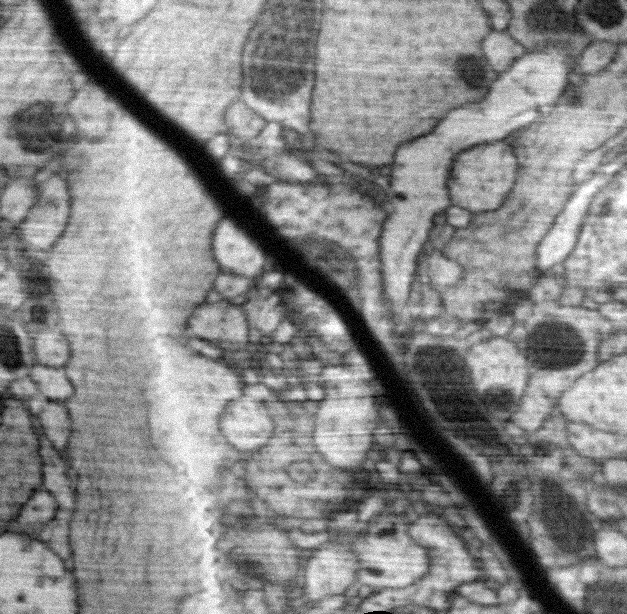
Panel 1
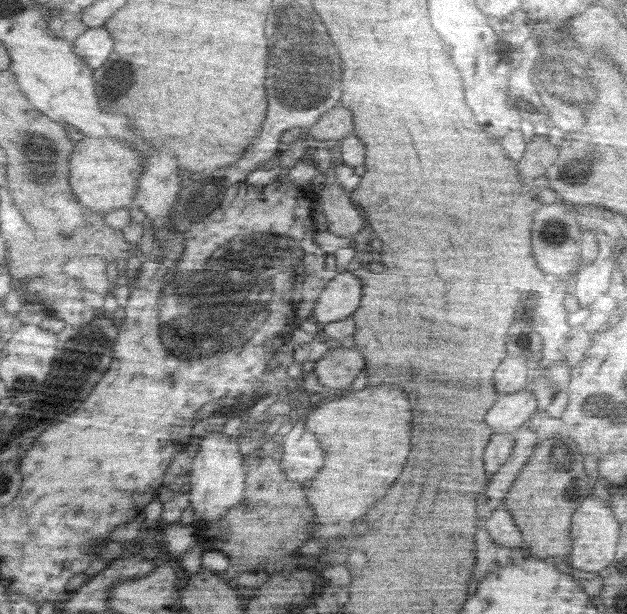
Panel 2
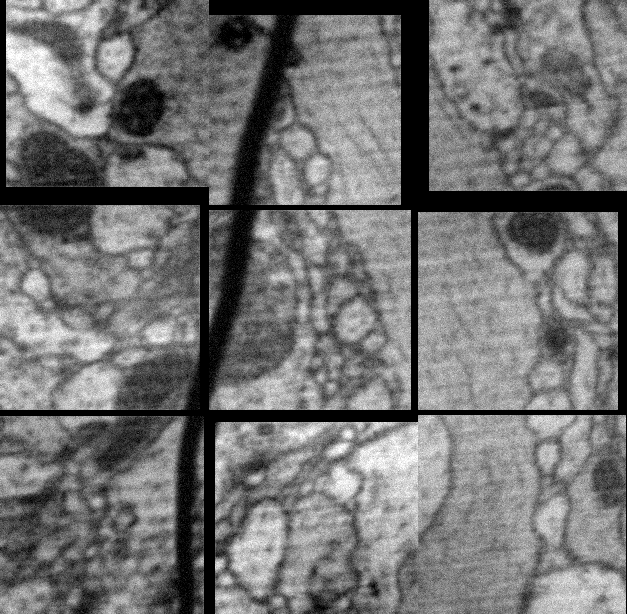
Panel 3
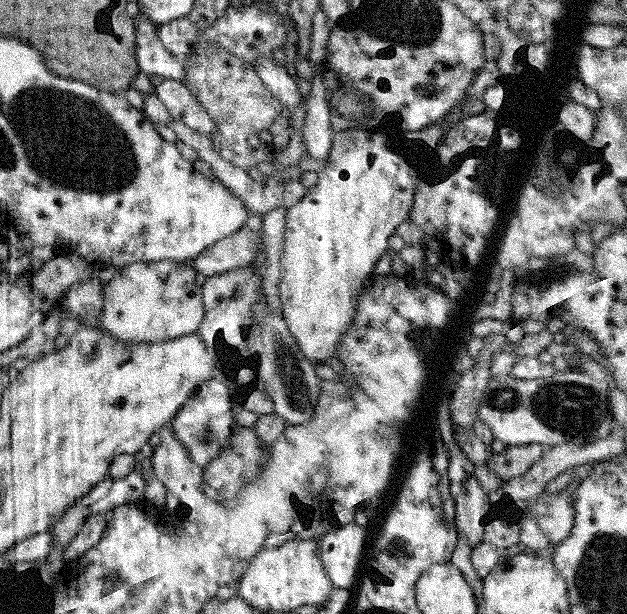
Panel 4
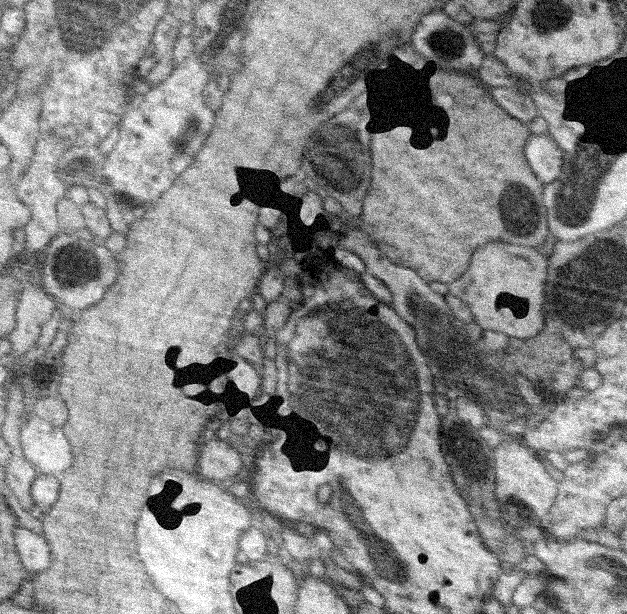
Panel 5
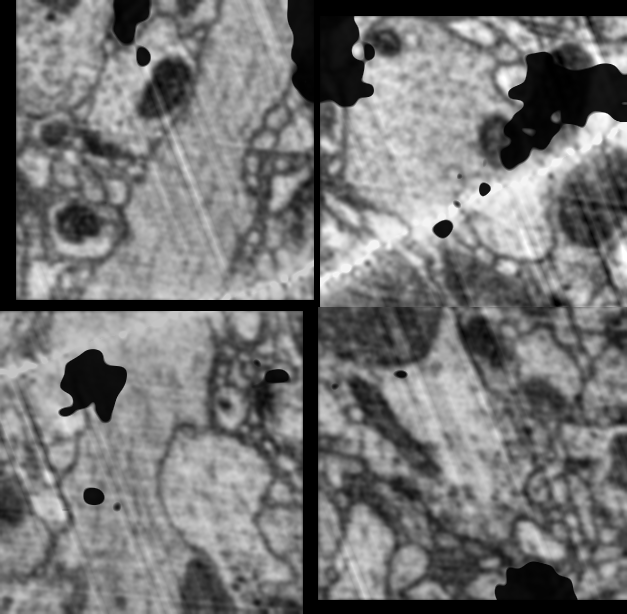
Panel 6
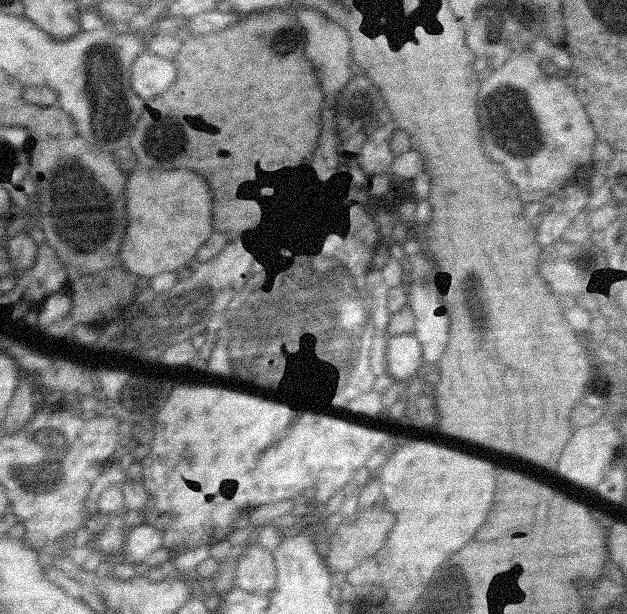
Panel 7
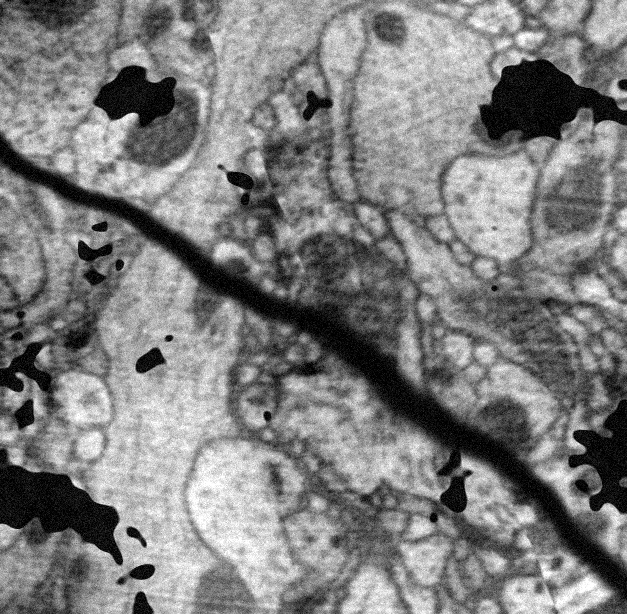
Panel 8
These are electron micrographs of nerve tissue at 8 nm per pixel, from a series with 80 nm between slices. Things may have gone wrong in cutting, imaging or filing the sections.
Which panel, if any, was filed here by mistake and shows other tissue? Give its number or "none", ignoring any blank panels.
4

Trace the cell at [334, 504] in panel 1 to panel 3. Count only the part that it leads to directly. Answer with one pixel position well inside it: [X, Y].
[315, 567]

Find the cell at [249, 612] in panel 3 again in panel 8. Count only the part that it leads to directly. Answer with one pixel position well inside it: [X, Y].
[426, 560]

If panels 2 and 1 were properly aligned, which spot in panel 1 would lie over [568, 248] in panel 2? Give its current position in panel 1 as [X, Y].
[36, 217]

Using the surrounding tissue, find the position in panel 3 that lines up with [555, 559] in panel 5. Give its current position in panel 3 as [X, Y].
[50, 476]

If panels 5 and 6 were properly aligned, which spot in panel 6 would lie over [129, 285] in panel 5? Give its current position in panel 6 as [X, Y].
[131, 236]

